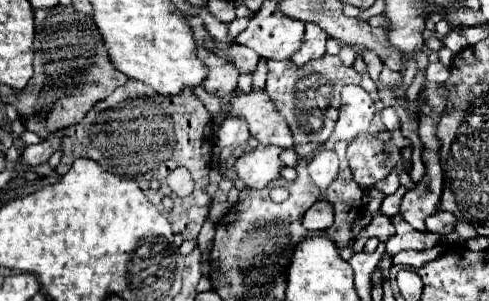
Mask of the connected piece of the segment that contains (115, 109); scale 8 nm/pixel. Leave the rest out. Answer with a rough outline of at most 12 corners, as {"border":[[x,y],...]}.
{"border":[[137,80],[63,130],[59,174],[93,158],[125,178],[185,166],[195,192],[165,210],[197,238],[211,206],[211,114],[191,90]]}

